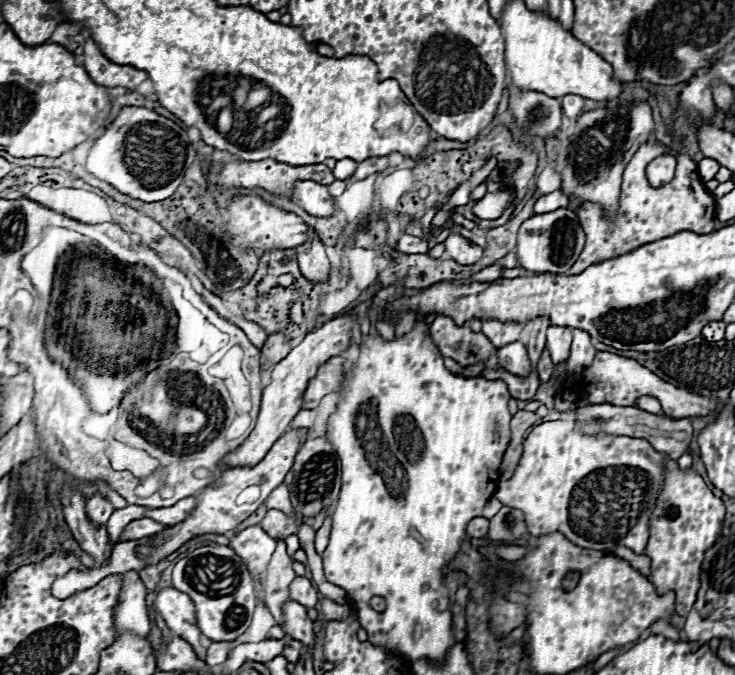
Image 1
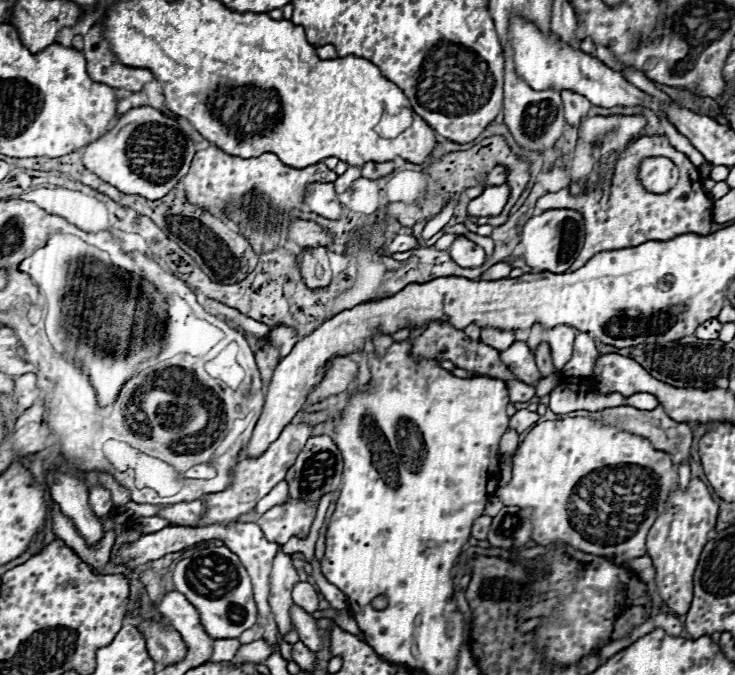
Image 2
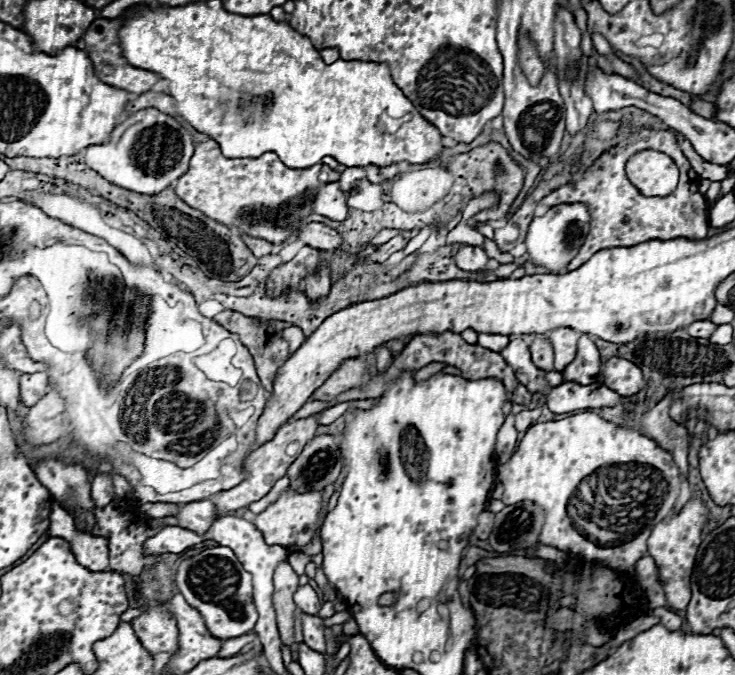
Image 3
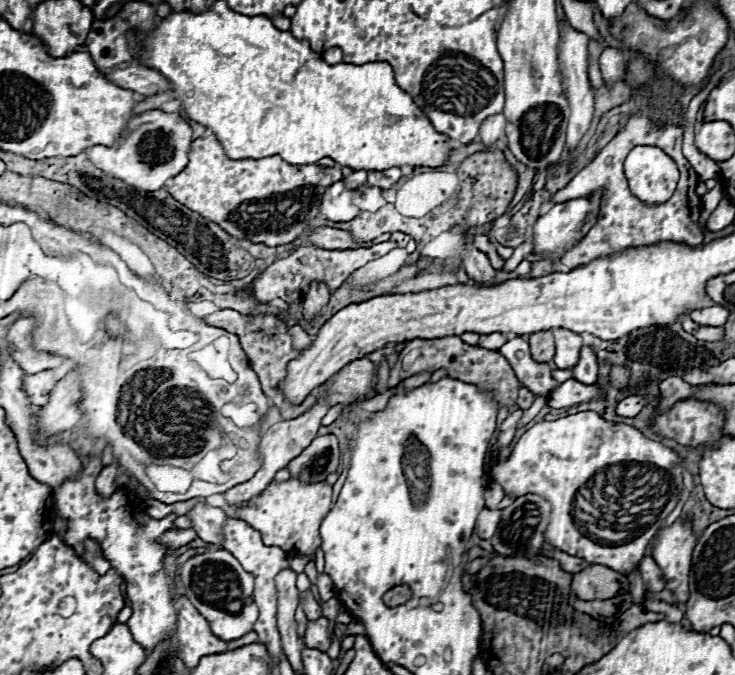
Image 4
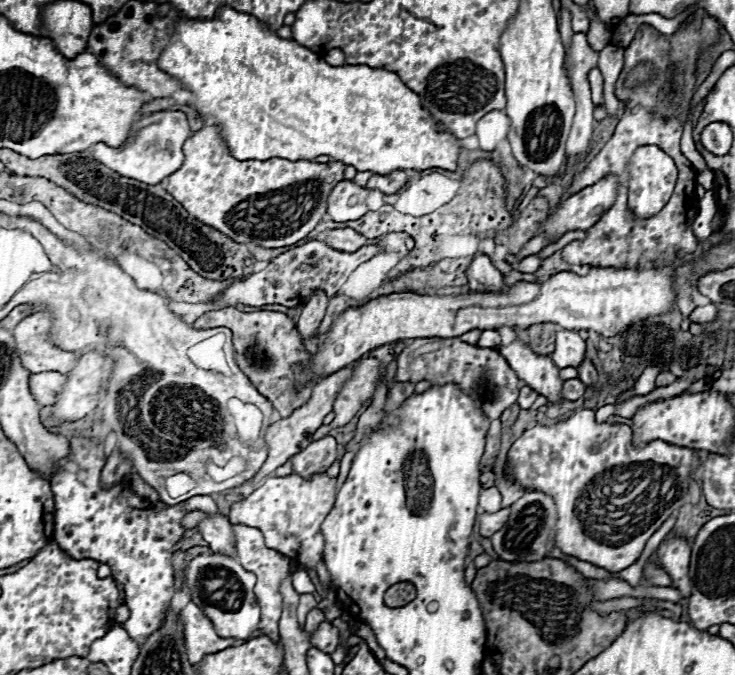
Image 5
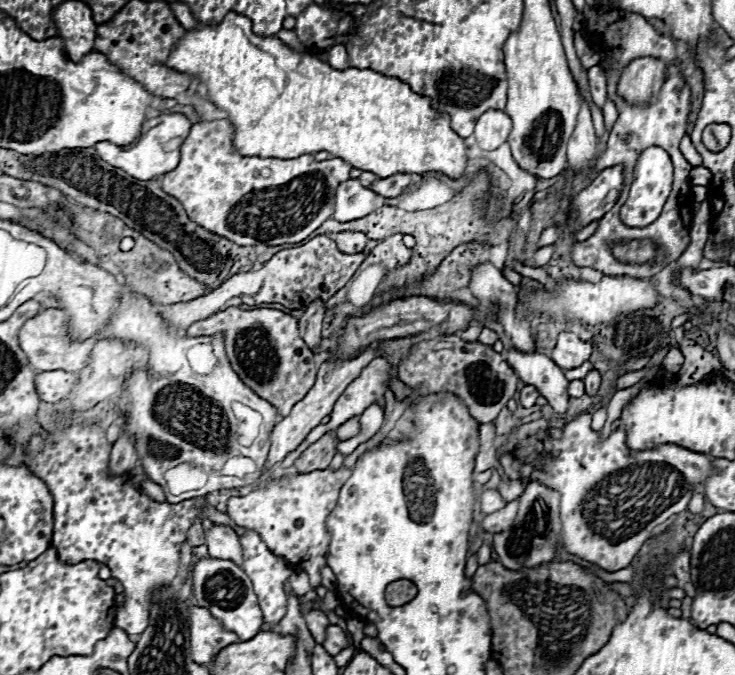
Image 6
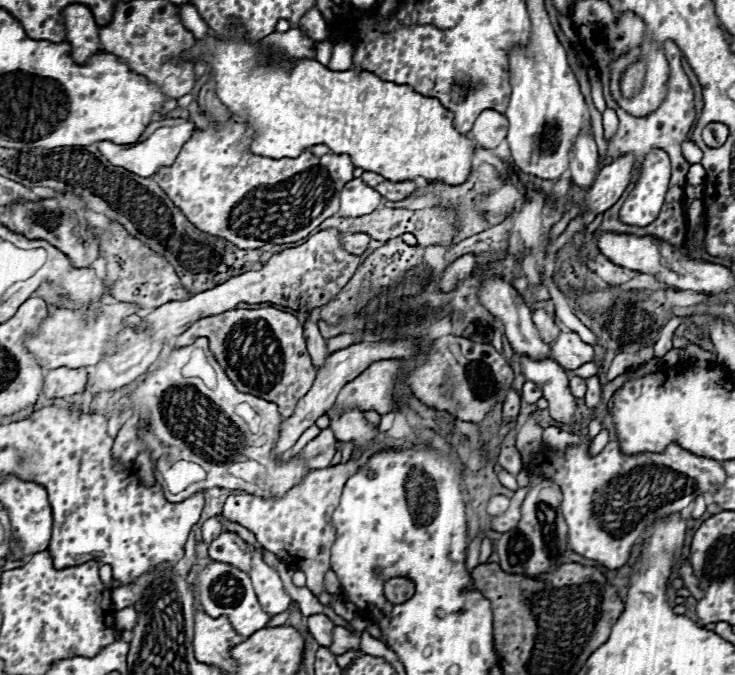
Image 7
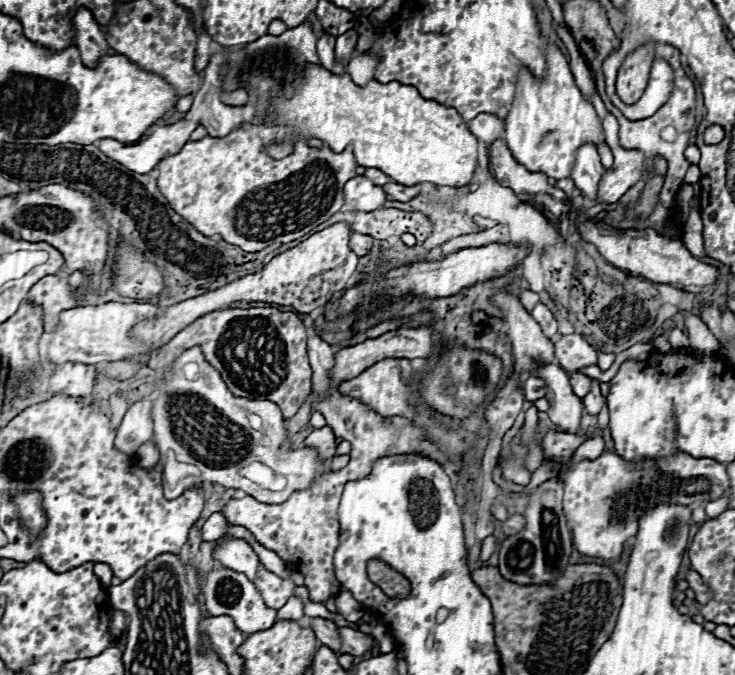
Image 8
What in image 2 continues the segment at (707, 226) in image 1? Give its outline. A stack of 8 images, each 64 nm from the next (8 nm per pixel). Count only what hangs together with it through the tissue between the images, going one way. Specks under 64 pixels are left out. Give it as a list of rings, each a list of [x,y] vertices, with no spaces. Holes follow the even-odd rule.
[[[642,136],[634,140],[624,152],[624,156],[616,162],[614,178],[606,192],[594,190],[594,192],[584,192],[580,196],[572,196],[568,188],[562,188],[560,192],[548,192],[542,198],[538,198],[536,208],[540,208],[542,212],[556,208],[572,208],[584,216],[586,242],[576,262],[570,266],[570,270],[574,272],[576,268],[582,268],[596,252],[632,248],[648,240],[670,240],[686,232],[706,236],[710,234],[712,226],[712,204],[714,200],[710,200],[708,194],[702,190],[698,168],[690,162],[686,154],[674,150],[674,146],[668,144],[666,136]],[[650,156],[668,156],[680,168],[680,180],[672,190],[664,194],[652,194],[642,186],[638,178],[638,168],[640,162]]]

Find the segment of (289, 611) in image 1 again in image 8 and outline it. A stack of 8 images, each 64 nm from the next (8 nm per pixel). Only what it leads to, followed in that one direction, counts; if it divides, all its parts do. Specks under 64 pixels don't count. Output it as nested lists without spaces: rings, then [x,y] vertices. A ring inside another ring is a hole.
[[[340,628],[340,654],[354,654],[354,656],[364,656],[370,652],[370,646],[376,642],[372,636],[362,634],[360,630],[352,628]]]

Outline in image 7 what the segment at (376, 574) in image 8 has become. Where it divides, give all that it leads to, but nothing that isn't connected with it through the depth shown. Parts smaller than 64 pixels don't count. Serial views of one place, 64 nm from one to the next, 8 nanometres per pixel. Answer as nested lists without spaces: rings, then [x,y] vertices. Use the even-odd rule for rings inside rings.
[[[390,578],[384,584],[384,594],[392,604],[402,604],[414,596],[414,584],[408,578]]]

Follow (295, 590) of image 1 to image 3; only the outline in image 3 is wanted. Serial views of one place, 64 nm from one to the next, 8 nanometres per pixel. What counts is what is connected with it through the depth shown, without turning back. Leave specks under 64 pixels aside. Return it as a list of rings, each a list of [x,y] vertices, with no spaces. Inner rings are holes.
[[[310,584],[298,586],[298,590],[294,592],[294,602],[302,612],[306,612],[310,616],[316,616],[320,610],[320,598]]]

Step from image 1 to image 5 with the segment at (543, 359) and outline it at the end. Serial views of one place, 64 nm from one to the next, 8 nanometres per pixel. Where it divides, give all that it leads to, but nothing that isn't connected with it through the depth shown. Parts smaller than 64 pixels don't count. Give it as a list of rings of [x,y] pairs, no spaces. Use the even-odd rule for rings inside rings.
[[[540,324],[540,326],[532,326],[528,330],[528,344],[530,348],[538,354],[538,356],[548,356],[554,352],[554,336],[556,336],[558,326],[554,324]]]

